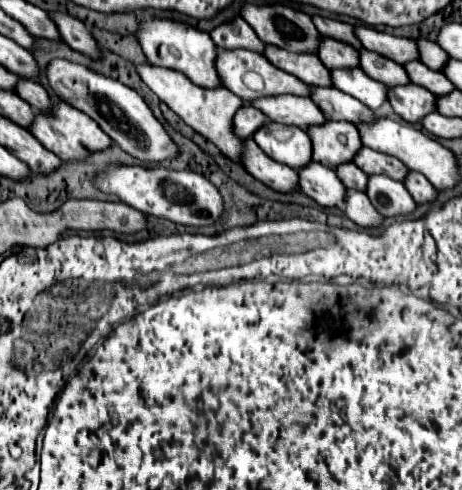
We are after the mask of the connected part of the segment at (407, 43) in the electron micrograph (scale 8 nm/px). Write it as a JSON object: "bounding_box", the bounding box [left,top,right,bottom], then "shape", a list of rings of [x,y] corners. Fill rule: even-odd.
{"bounding_box":[355,26,419,64],"shape":[[[357,26],[355,36],[357,36],[357,40],[361,40],[361,44],[367,50],[373,50],[381,56],[387,56],[387,58],[395,60],[397,64],[405,64],[407,60],[419,58],[415,40],[397,38],[397,36],[391,36],[391,34],[385,34],[385,32],[377,32],[369,26]]]}

